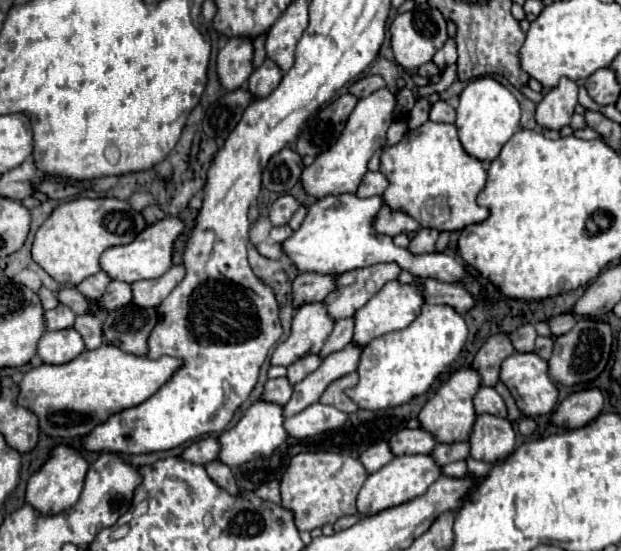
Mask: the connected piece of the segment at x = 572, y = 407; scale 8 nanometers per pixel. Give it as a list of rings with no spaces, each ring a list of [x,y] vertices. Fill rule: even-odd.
[[[592,386],[570,394],[552,414],[552,422],[562,428],[580,428],[602,412],[602,388]]]

